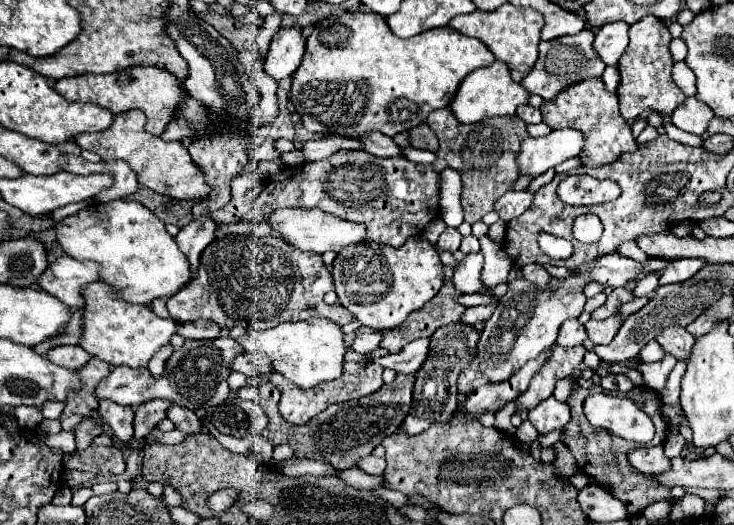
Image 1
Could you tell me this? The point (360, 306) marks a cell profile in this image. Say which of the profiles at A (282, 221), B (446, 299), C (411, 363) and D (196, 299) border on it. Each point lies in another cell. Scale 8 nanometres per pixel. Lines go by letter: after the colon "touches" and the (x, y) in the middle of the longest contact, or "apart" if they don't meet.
A: touches (352, 244)
B: touches (416, 310)
C: apart
D: touches (347, 310)

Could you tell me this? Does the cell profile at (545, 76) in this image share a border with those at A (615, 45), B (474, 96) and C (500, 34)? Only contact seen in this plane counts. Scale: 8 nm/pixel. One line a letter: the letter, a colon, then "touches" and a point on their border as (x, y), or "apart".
A: touches (597, 51)
B: touches (526, 88)
C: touches (534, 63)

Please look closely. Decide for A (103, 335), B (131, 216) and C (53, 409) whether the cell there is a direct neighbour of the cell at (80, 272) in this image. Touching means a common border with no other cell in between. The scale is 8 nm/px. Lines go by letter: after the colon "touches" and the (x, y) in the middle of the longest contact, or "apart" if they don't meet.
A: touches (83, 290)
B: touches (87, 260)
C: apart

